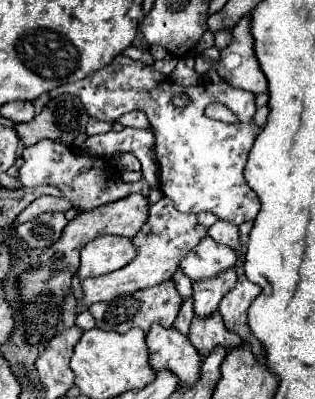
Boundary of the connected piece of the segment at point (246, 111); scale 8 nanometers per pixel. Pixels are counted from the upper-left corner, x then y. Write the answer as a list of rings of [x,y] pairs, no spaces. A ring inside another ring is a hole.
[[[117,55],[99,71],[87,75],[81,81],[57,87],[49,95],[57,93],[77,95],[83,101],[87,113],[101,121],[115,121],[135,109],[143,111],[155,131],[161,191],[175,203],[179,211],[211,211],[217,213],[217,217],[223,221],[235,225],[257,219],[261,201],[243,177],[247,155],[263,131],[263,127],[259,127],[253,119],[257,111],[253,93],[237,89],[229,83],[199,83],[189,89],[181,89],[181,85],[171,83],[169,79],[161,79],[161,73],[157,73],[153,67],[147,67],[125,55]],[[175,95],[187,95],[189,105],[175,107]],[[209,103],[223,103],[237,115],[239,123],[221,123],[205,117],[205,107]]]

